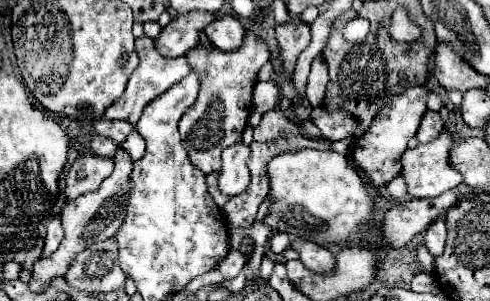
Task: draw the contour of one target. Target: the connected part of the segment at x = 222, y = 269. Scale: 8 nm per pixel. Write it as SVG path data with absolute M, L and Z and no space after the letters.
M231 251L231 253L215 267L215 271L219 271L225 279L235 279L237 273L243 269L243 263L245 263L243 251Z

